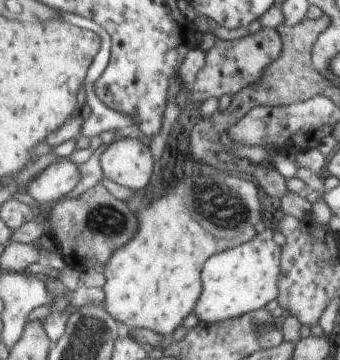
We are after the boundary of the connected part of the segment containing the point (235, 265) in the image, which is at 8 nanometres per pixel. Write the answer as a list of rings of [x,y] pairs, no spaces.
[[[271,226],[264,227],[251,241],[211,256],[207,269],[202,269],[203,301],[199,301],[199,309],[193,312],[199,322],[219,323],[241,317],[243,313],[255,312],[255,309],[277,299],[282,247],[273,240],[274,231]]]

